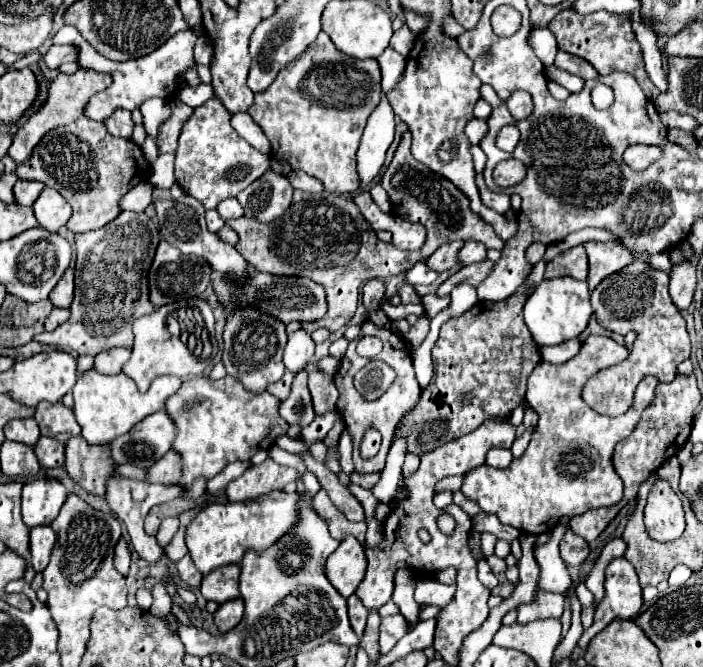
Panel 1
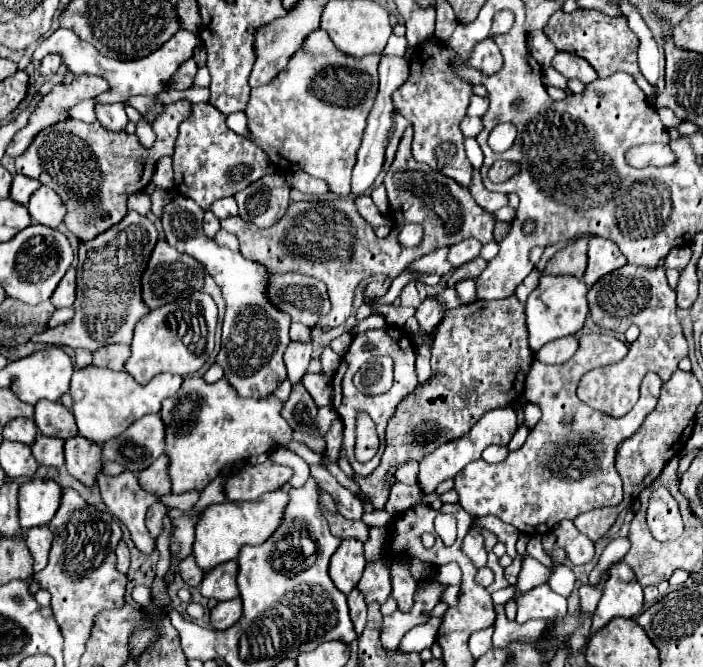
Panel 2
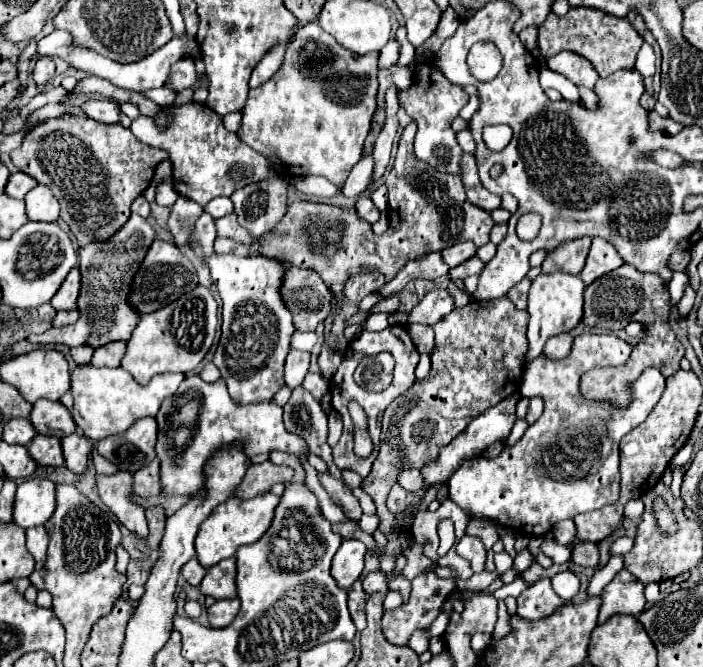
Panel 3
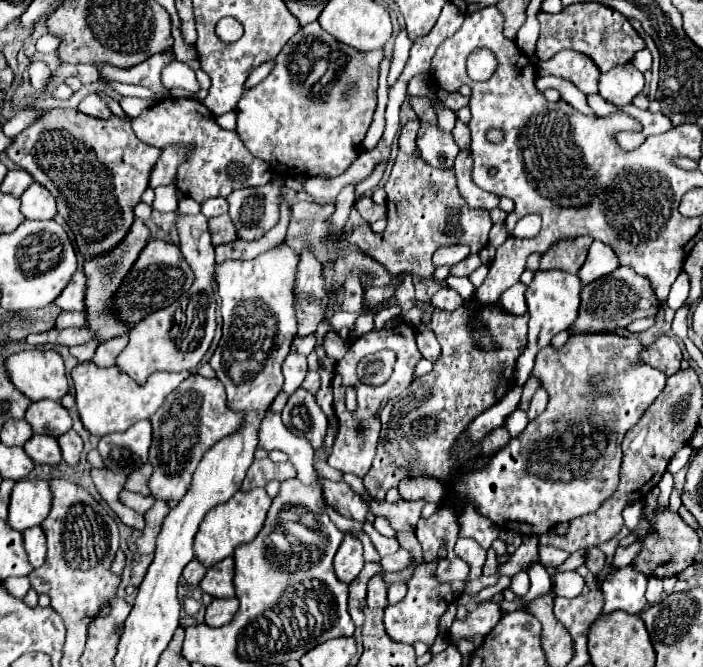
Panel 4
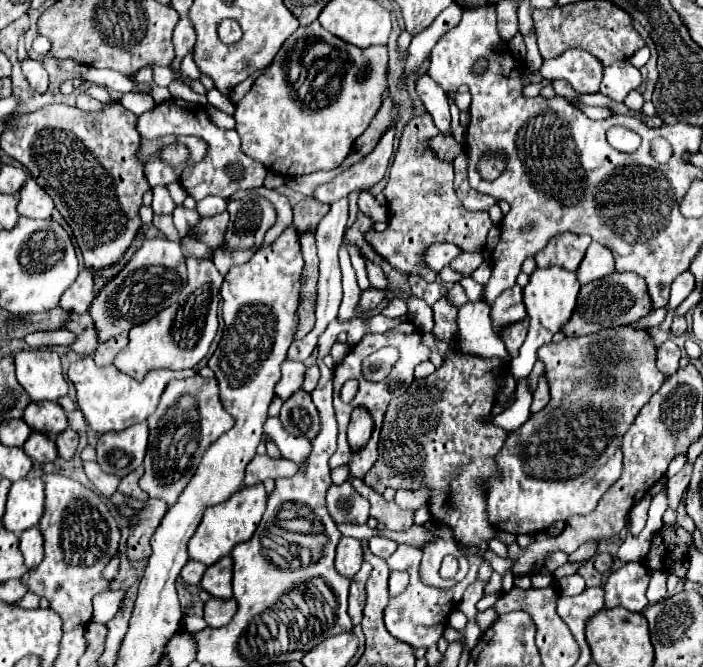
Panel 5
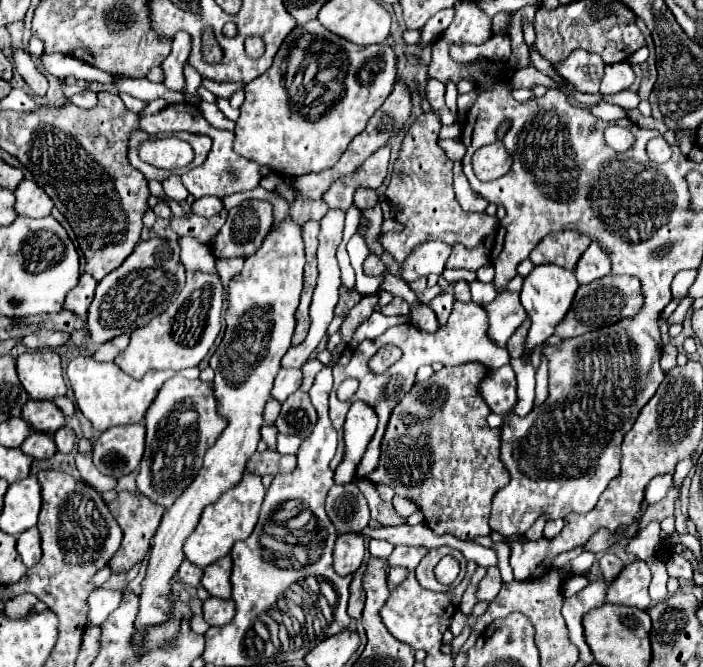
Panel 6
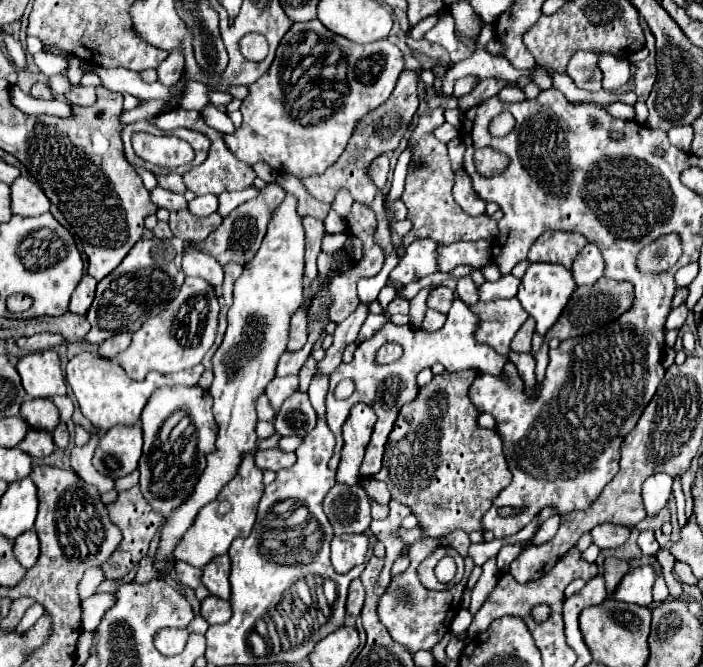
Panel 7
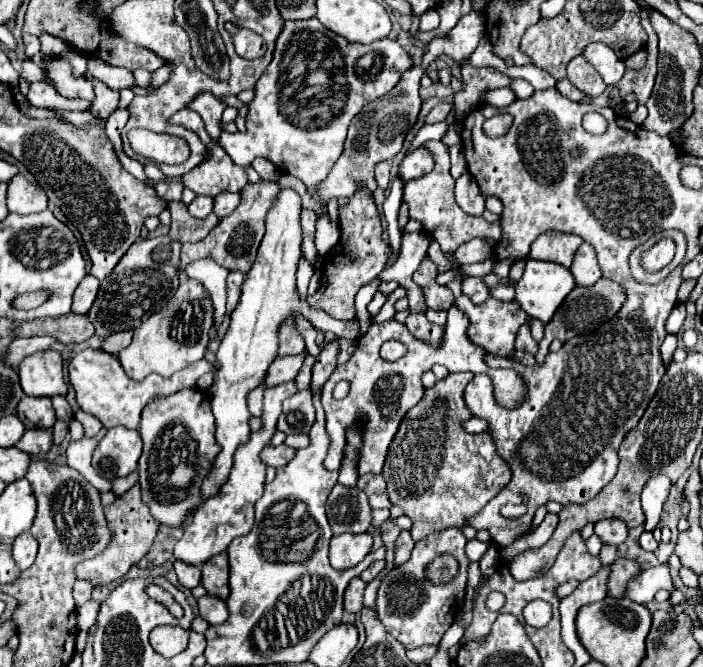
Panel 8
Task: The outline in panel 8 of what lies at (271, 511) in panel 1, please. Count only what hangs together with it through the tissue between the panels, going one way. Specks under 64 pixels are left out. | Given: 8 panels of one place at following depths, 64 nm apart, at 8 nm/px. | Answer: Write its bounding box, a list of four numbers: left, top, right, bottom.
[174,382,296,566]

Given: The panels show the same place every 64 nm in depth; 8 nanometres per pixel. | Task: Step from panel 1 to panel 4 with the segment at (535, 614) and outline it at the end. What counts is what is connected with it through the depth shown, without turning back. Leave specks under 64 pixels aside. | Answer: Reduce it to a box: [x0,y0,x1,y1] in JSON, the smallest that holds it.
[524,564,552,600]

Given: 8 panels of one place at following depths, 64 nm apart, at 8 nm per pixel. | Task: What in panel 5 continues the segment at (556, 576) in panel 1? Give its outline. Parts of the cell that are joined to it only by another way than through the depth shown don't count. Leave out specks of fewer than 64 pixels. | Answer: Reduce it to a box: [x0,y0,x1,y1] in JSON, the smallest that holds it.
[556,574,586,596]

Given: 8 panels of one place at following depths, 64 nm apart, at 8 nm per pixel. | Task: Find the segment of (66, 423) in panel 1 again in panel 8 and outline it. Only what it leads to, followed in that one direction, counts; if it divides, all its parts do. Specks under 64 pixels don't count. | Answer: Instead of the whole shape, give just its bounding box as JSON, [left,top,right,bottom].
[16,396,56,428]

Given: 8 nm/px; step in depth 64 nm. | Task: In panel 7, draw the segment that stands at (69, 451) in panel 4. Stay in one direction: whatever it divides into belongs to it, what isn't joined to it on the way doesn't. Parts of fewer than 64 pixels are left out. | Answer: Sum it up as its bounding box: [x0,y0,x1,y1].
[52,422,68,448]

